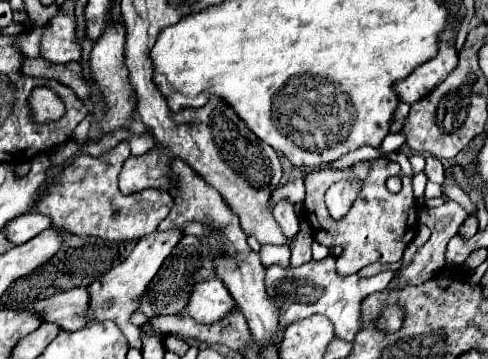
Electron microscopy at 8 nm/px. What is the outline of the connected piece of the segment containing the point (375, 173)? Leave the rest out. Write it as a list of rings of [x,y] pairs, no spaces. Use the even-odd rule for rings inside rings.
[[[383,157],[373,161],[361,161],[345,171],[331,171],[331,169],[315,169],[307,175],[305,187],[305,209],[307,209],[307,221],[311,225],[313,237],[317,243],[325,247],[343,247],[343,253],[337,257],[337,273],[339,275],[353,275],[359,273],[363,267],[371,263],[395,263],[403,257],[405,247],[413,241],[417,233],[417,203],[411,189],[411,177],[409,181],[403,181],[401,193],[389,193],[385,187],[385,181],[391,175],[401,175],[401,167],[397,163],[391,163]],[[339,179],[363,179],[365,187],[361,189],[357,201],[353,203],[351,211],[343,217],[343,221],[333,221],[325,207],[325,191],[337,183]]]

